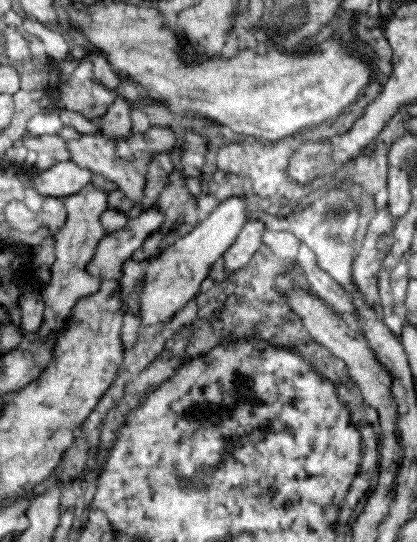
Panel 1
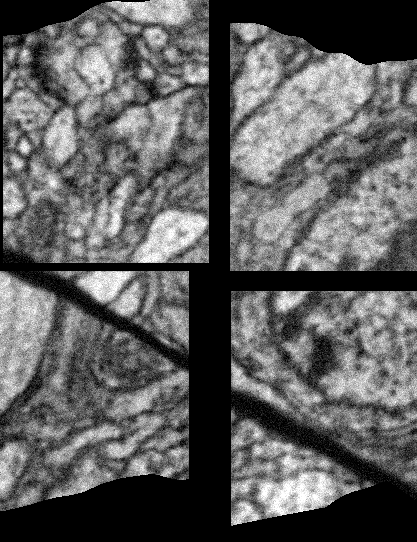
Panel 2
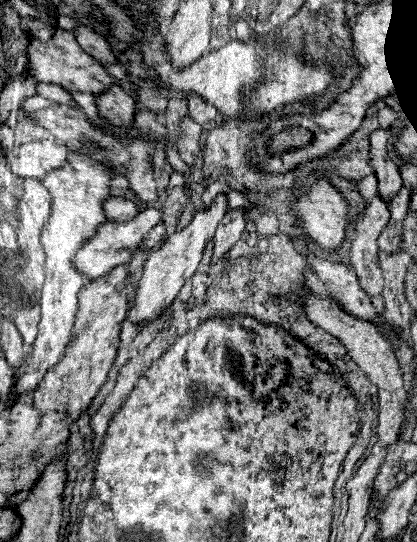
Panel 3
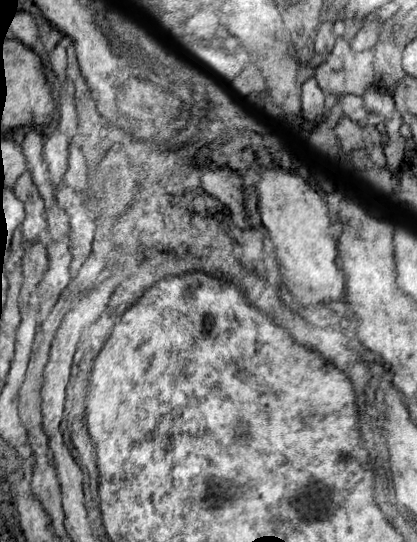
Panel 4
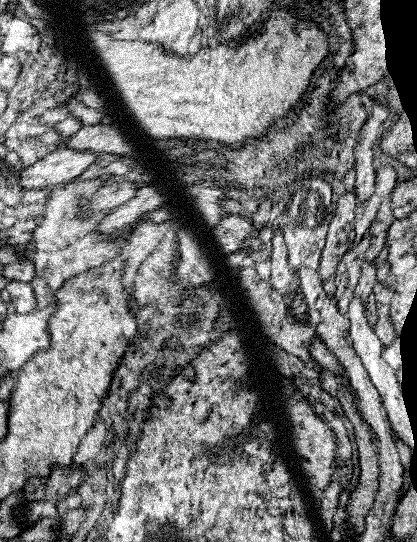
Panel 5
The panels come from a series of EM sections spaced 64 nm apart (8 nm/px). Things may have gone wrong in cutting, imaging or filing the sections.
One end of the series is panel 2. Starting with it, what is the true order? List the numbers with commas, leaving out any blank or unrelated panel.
2, 5, 1, 3, 4

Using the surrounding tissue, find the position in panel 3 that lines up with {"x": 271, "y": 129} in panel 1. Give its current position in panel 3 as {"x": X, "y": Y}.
{"x": 250, "y": 110}

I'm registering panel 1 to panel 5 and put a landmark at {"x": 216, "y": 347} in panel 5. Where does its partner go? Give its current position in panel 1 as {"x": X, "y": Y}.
{"x": 183, "y": 376}

